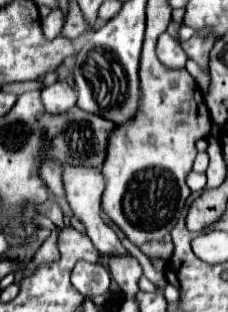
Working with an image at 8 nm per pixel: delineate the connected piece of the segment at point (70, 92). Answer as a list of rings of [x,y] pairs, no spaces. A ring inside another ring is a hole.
[[[55,82],[41,90],[43,106],[49,114],[63,114],[75,106],[75,90],[67,82]]]

